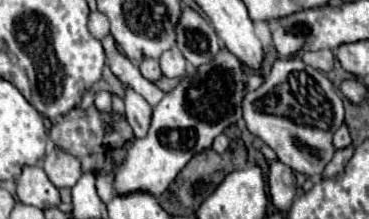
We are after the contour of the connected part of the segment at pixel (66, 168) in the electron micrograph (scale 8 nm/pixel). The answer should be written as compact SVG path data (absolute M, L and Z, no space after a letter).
M52 148L46 154L42 168L56 188L72 188L82 176L78 158L62 152L60 148Z

